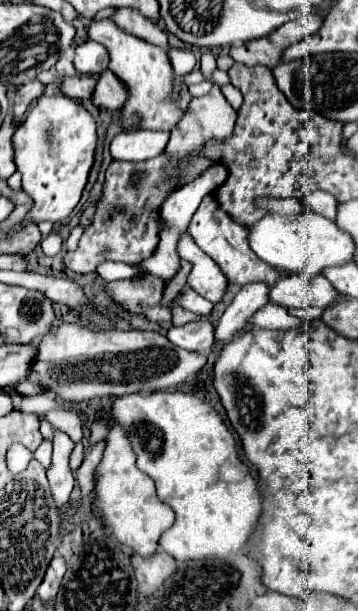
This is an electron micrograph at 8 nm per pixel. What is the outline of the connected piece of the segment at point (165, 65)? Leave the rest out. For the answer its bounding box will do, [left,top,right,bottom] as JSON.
[88,18,182,130]

